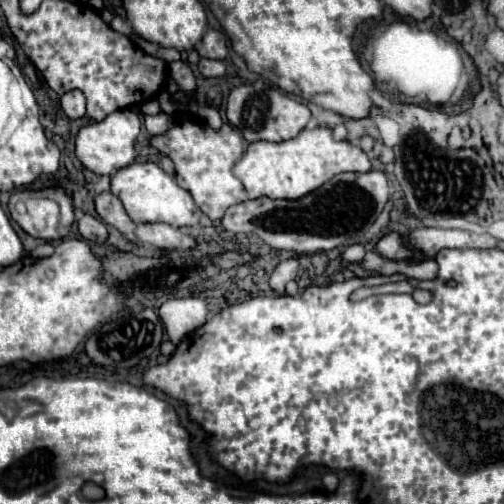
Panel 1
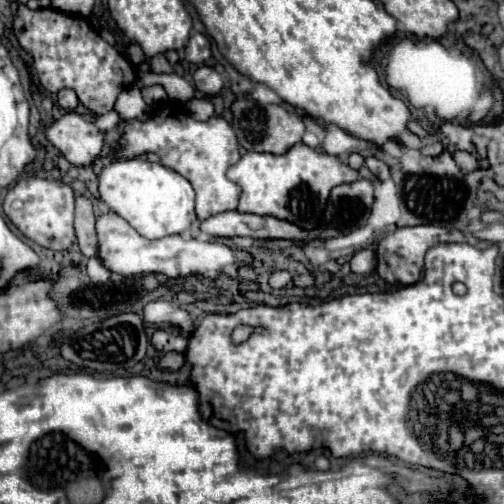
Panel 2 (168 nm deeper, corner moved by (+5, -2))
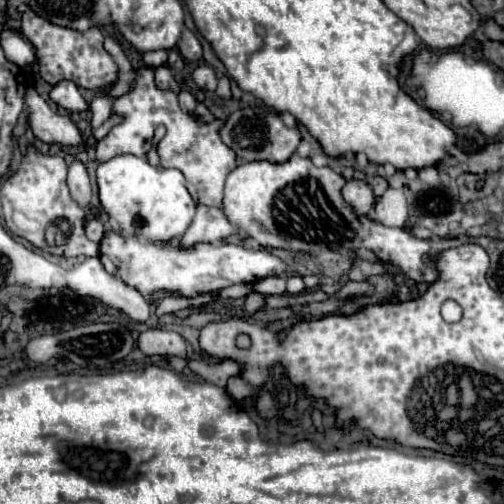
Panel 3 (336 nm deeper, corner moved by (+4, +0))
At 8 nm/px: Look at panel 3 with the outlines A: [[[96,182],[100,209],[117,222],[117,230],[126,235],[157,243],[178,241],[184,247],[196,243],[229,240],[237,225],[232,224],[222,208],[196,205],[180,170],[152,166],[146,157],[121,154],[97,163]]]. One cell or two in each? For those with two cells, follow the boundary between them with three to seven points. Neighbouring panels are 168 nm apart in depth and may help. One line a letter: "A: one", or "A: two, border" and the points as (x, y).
A: two, border (196, 205), (194, 216), (184, 233), (177, 240)

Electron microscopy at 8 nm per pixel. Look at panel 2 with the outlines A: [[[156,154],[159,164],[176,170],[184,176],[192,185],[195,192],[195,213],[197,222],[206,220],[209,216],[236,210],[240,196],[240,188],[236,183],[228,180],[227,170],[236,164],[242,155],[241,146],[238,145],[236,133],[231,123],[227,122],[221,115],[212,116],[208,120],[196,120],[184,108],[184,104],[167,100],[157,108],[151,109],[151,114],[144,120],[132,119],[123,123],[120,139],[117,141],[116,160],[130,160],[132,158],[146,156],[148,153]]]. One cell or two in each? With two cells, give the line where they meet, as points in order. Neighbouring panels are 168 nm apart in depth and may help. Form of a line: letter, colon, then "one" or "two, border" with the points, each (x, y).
A: one

